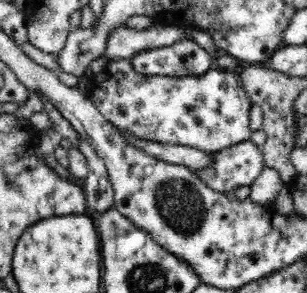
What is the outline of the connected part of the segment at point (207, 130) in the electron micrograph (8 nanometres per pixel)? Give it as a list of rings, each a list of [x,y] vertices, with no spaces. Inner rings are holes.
[[[128,59],[106,63],[104,81],[98,83],[100,93],[88,96],[96,109],[117,128],[124,128],[136,136],[152,141],[182,144],[206,153],[223,150],[239,141],[250,139],[250,111],[253,101],[241,86],[238,76],[225,70],[208,70],[199,76],[160,76],[136,73]]]

